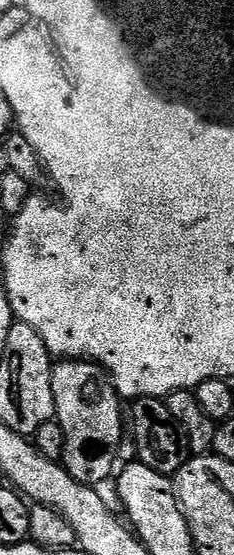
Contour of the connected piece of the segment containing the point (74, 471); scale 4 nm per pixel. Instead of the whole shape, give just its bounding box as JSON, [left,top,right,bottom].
[52,359,124,486]

